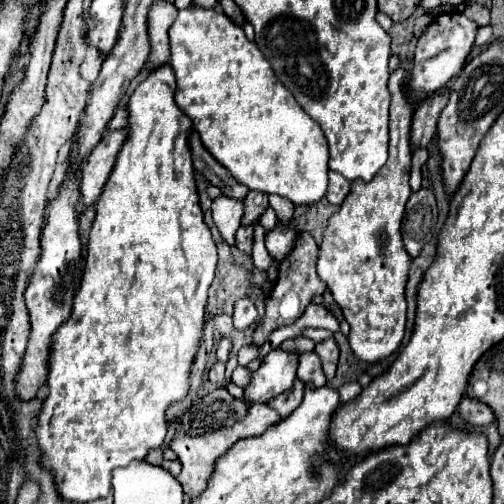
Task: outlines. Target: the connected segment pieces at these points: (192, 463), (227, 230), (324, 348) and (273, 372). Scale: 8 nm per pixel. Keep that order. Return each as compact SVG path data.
M256 410L256 416L244 416L244 420L238 420L234 426L212 430L204 436L190 436L188 432L178 430L174 434L174 438L170 440L170 448L176 452L176 456L182 464L182 470L176 476L176 480L180 482L184 494L188 494L190 500L194 500L206 488L206 482L208 482L208 478L214 470L214 462L218 460L218 456L228 452L240 438L248 438L248 436L254 436L254 434L264 434L266 428L270 428L272 424L276 424L280 420L282 420L282 416L276 410Z
M218 196L212 202L212 218L214 224L218 228L218 232L222 234L222 238L226 242L230 242L234 246L234 234L240 228L240 218L244 212L244 202L242 200L234 200L228 196Z
M332 338L330 340L324 340L324 342L320 342L320 344L314 346L314 352L320 356L322 370L324 370L326 378L332 380L334 378L334 372L336 372L336 364L338 364L338 354L340 354L336 342Z
M270 350L260 362L260 368L252 372L250 382L244 388L244 398L248 400L248 406L268 404L272 398L292 388L296 380L296 362L298 354Z

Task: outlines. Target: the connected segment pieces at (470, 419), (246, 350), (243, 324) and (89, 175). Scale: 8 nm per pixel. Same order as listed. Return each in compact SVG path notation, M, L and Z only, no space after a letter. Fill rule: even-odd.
M462 398L458 412L462 414L464 422L472 424L472 426L486 426L490 422L494 422L494 412L480 400L472 400L472 398Z
M244 346L238 352L238 364L246 366L250 360L254 360L258 356L258 346Z
M240 298L234 302L234 328L236 330L246 330L256 322L256 306L250 302L250 298Z
M126 128L112 130L88 156L82 168L82 182L80 182L80 192L86 206L92 206L100 196L112 172L112 164L116 162L116 152L120 152L120 144L124 142L124 136L126 136Z

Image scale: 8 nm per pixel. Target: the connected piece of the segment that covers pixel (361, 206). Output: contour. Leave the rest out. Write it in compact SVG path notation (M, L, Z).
M398 68L392 72L388 80L388 90L390 90L390 150L388 150L388 162L380 172L370 182L356 180L352 182L350 194L340 206L336 214L330 216L328 226L322 234L322 244L318 250L318 276L326 282L328 290L332 292L336 304L340 306L346 322L350 324L350 334L348 334L348 344L352 352L364 360L364 362L376 362L380 358L390 356L402 342L404 336L404 326L406 326L406 300L404 300L404 286L408 280L408 268L412 258L406 254L402 246L402 216L404 216L404 206L410 196L410 160L412 160L412 150L410 150L410 124L412 124L412 114L414 108L404 92L404 78L406 70Z

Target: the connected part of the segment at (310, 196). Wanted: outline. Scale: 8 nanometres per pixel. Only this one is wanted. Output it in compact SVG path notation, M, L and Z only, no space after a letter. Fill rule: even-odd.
M188 6L178 12L170 28L170 68L176 76L176 104L192 120L202 144L226 166L232 176L250 190L278 194L294 206L308 206L326 194L328 184L328 144L322 128L296 102L296 98L280 84L272 66L250 42L244 30L216 8Z

